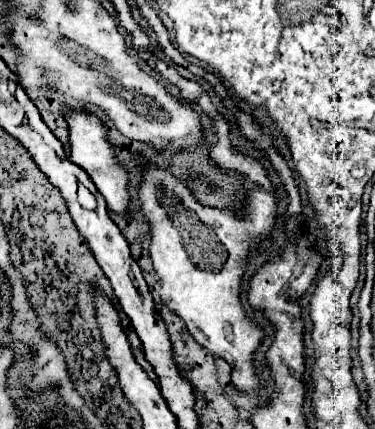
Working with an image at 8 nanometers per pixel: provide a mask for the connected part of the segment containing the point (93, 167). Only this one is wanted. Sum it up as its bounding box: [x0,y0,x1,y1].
[66,111,128,213]

